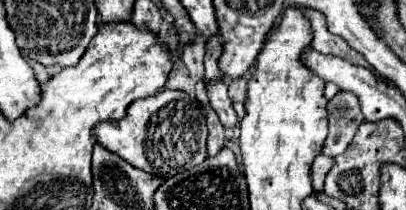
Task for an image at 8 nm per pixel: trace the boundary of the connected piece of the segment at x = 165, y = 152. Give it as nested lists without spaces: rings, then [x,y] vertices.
[[[162,90],[156,96],[136,100],[128,106],[126,118],[118,122],[100,122],[94,130],[98,144],[118,154],[134,168],[168,178],[178,168],[190,168],[204,162],[206,154],[206,110],[188,92]]]

